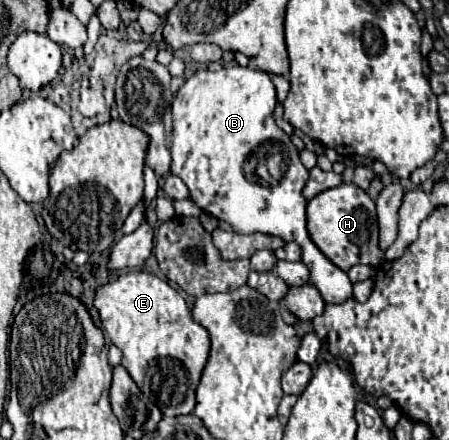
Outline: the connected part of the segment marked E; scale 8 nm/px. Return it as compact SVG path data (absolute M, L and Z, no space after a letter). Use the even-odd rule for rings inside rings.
M126 272L98 288L94 306L98 308L106 336L112 340L112 344L116 344L122 350L122 366L128 370L142 394L160 408L162 416L190 414L196 404L196 386L208 362L210 336L208 330L192 318L186 300L156 274Z

